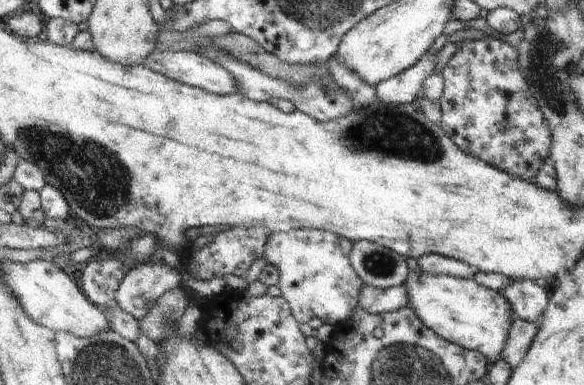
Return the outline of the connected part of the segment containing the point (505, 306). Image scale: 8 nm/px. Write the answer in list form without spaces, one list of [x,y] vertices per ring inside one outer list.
[[[422,271],[412,272],[403,286],[410,296],[409,306],[442,338],[470,351],[478,351],[492,363],[502,359],[514,321],[510,320],[513,306],[501,291],[484,288],[473,279],[428,275]]]

